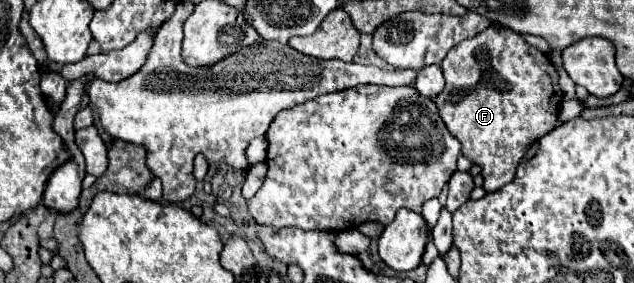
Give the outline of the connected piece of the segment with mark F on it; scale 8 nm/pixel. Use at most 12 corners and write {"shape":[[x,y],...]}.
{"shape":[[489,25],[441,63],[435,103],[497,191],[563,93],[523,35]]}

